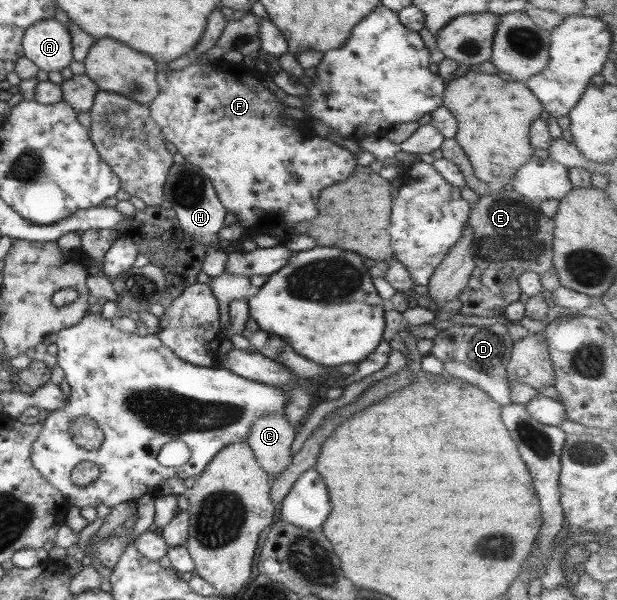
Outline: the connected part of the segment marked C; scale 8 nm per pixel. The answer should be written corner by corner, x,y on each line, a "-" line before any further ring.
282,411
262,413
250,423
245,441
258,464
267,472
270,482
291,461
290,444
296,430

